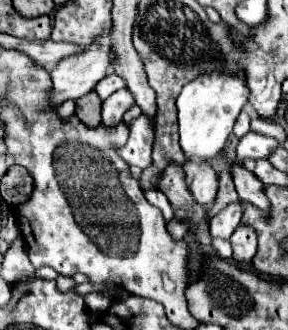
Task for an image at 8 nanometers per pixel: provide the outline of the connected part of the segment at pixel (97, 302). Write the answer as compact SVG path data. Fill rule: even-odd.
M91 292L91 294L85 296L85 304L89 306L89 310L91 310L93 314L103 314L103 312L109 308L111 298L107 298L107 296L103 296L103 294L97 294L97 292Z

